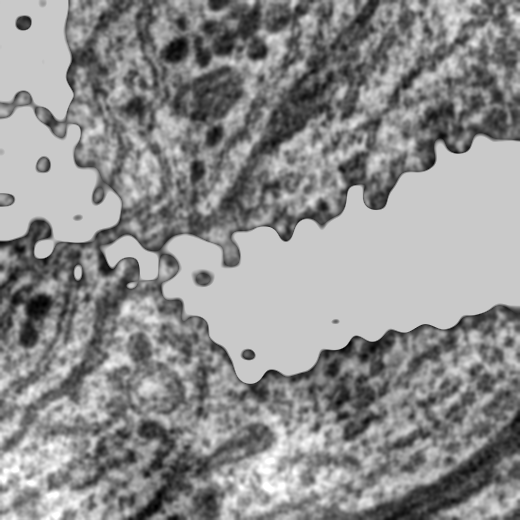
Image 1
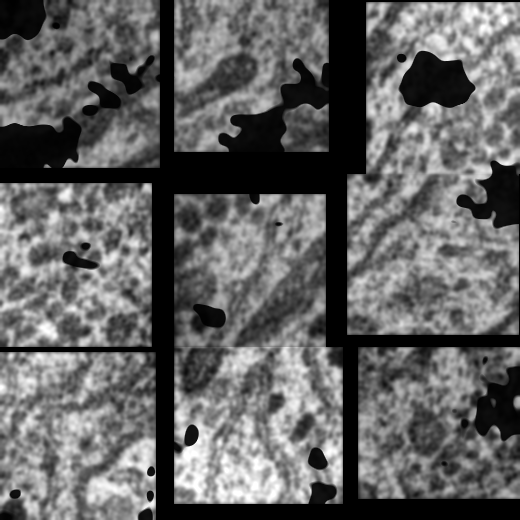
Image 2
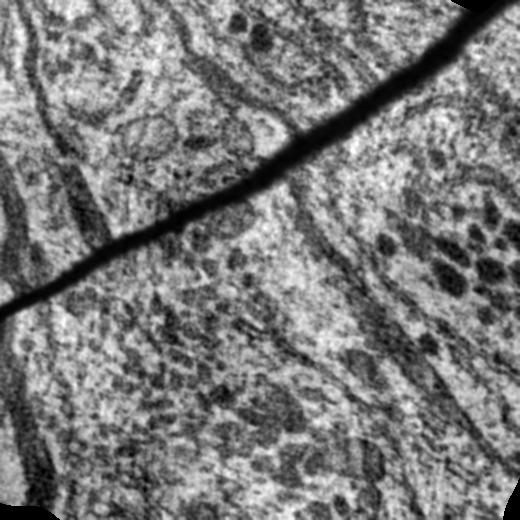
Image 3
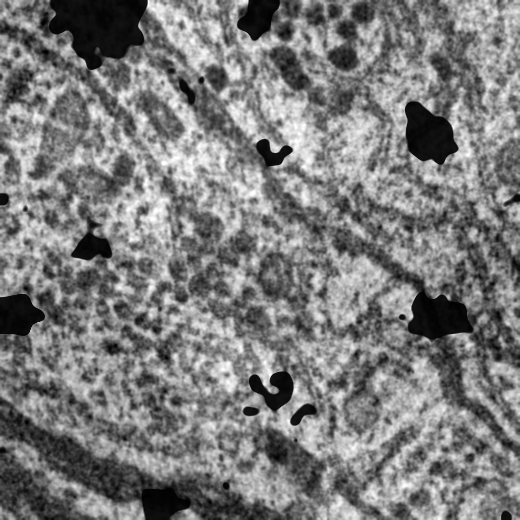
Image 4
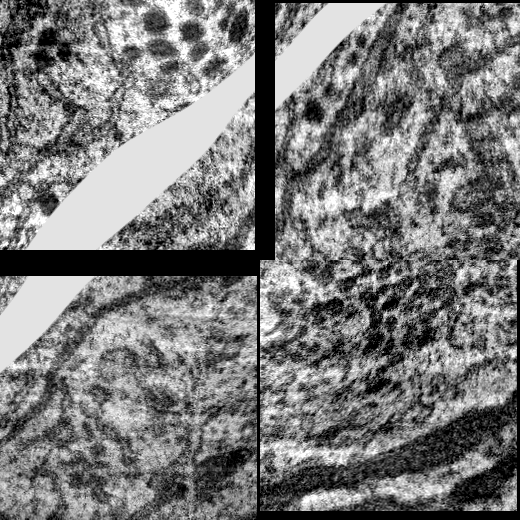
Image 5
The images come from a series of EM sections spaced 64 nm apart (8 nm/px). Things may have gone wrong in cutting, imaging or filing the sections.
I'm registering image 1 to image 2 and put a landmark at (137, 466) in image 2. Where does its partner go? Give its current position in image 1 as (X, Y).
(152, 285)

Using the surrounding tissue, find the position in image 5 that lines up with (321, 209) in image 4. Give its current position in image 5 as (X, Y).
(224, 229)

